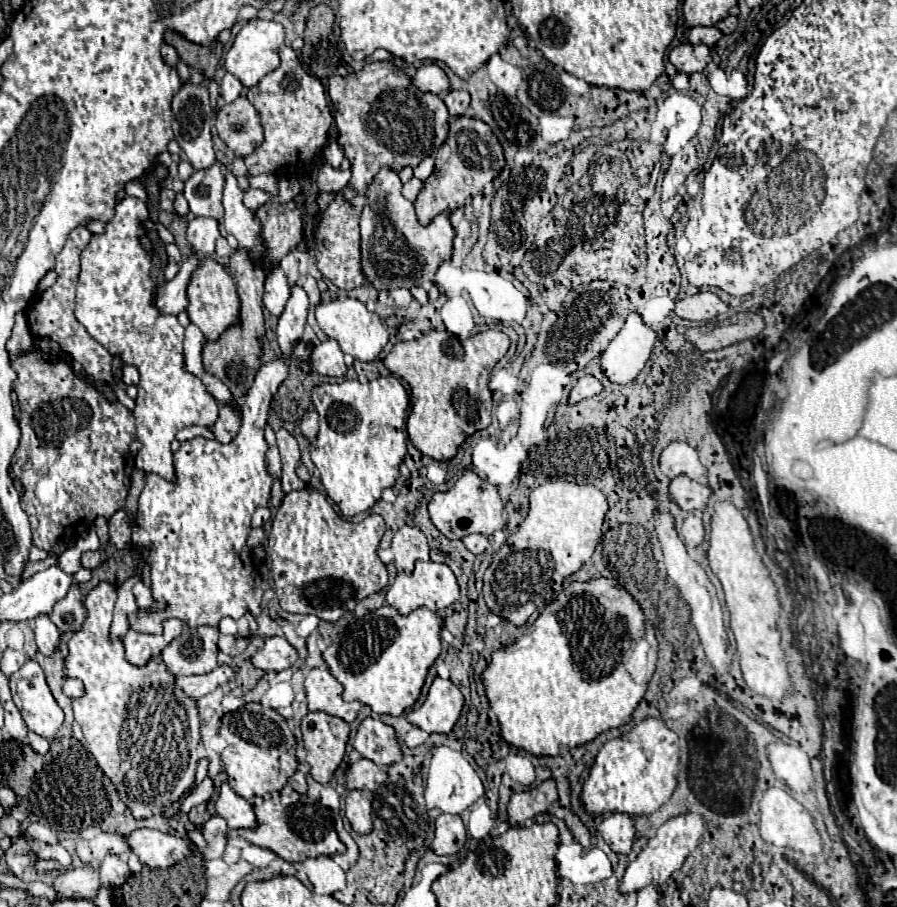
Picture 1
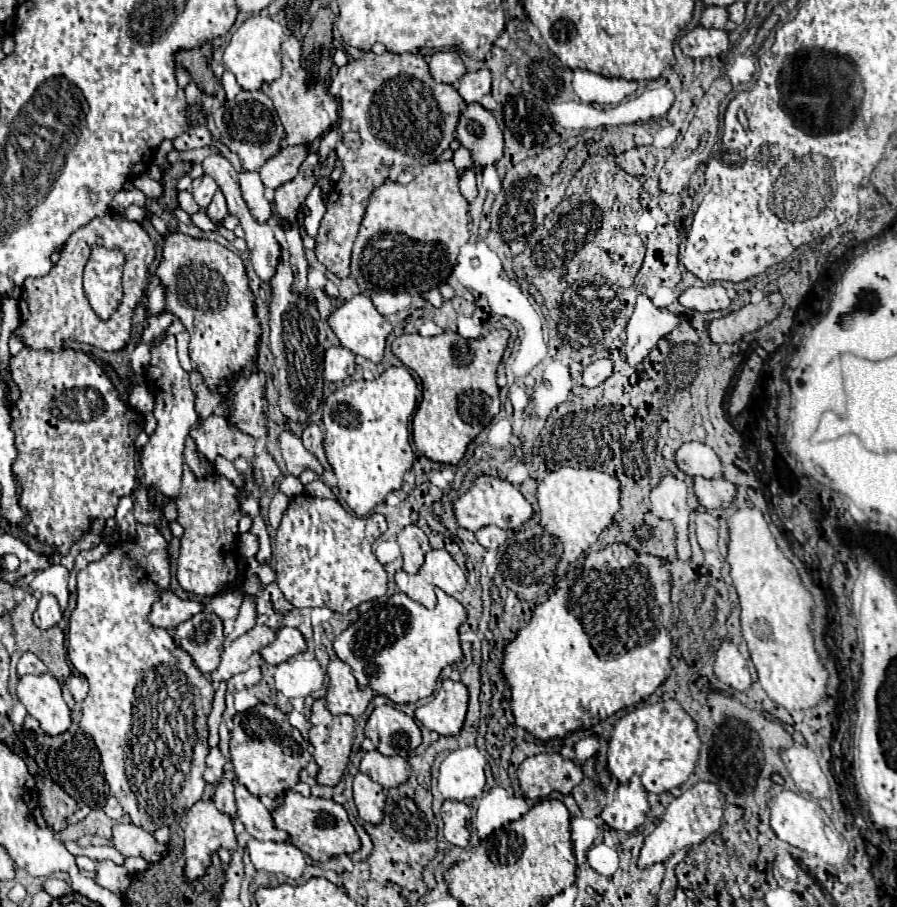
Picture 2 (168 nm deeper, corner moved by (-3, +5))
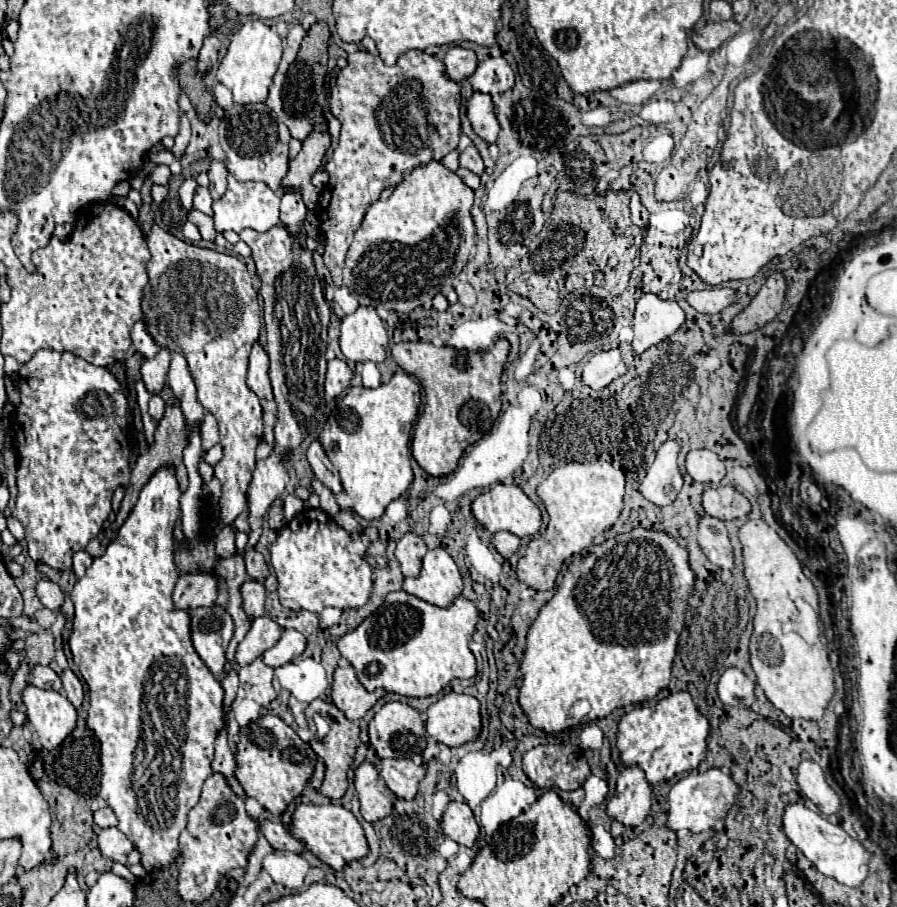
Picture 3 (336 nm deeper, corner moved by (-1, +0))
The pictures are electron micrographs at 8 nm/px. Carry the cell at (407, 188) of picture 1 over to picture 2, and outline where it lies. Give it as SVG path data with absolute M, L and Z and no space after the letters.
M458 148L452 156L452 164L462 170L462 168L470 168L472 166L472 160L470 160L470 152L466 148Z

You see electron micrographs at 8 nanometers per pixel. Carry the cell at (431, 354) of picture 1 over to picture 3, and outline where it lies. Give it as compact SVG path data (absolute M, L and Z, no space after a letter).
M498 339L490 351L468 353L432 343L396 343L394 361L424 387L424 413L418 417L412 437L416 463L432 477L452 473L464 449L484 437L500 413L500 377L510 351L508 339Z

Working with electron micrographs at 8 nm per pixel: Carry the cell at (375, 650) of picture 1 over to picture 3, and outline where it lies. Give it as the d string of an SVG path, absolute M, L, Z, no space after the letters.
M392 591L386 595L386 601L380 609L376 609L354 631L346 633L338 641L338 649L340 655L352 663L360 683L368 691L382 687L390 693L406 697L430 697L438 695L452 679L470 679L476 675L476 659L468 643L476 631L478 619L480 611L476 603L464 597L458 597L450 607L436 607L426 601L420 601L418 597L412 597L406 591Z

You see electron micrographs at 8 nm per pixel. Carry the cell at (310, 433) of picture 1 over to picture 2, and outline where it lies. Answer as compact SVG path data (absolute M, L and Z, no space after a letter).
M318 422L306 424L304 432L302 432L302 442L318 458L318 462L324 468L330 468L328 462L326 462L326 456L324 456L324 448L322 448L322 442L324 442L324 428L322 428L322 424L318 424Z

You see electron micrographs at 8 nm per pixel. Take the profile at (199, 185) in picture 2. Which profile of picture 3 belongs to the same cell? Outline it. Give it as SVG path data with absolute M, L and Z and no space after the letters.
M198 187L196 193L194 193L194 209L206 213L206 215L212 215L212 197L210 197L210 191L206 187Z

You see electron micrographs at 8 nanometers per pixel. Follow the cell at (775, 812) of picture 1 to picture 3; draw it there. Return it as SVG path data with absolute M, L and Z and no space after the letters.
M794 803L786 807L784 833L816 865L820 873L836 879L838 883L848 885L848 887L860 887L862 881L868 877L868 861L870 861L868 849L858 839L850 837L842 827L832 825L828 819L808 809L806 805Z

